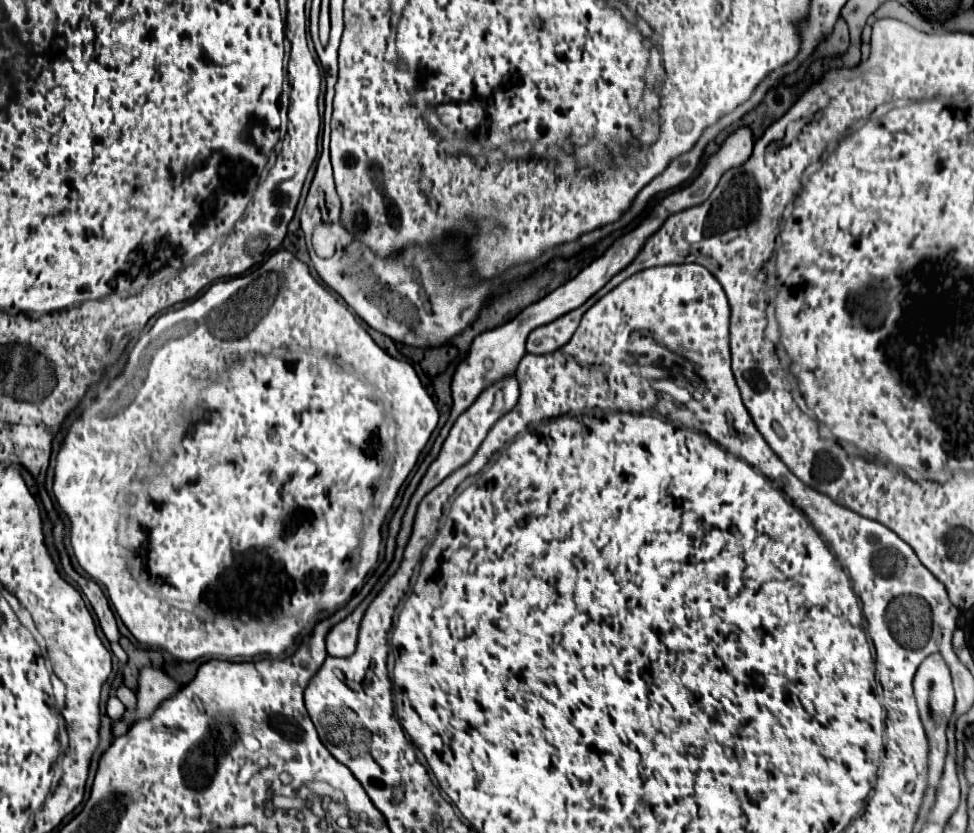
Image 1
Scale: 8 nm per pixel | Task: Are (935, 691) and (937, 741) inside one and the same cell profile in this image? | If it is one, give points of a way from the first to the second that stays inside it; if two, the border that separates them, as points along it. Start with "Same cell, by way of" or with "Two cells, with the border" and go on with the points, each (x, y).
Same cell, by way of (939, 716)

